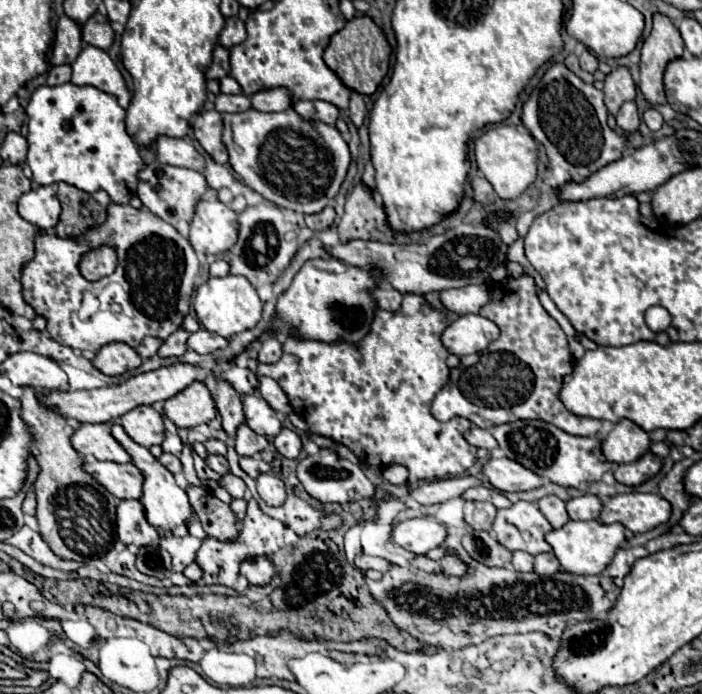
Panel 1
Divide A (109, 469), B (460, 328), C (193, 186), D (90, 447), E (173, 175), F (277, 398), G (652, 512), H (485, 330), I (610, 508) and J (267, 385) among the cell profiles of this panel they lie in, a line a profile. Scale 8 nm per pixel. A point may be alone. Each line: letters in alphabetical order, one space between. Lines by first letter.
A
B H
C E
D
F J
G I

